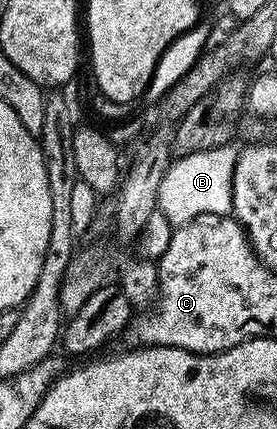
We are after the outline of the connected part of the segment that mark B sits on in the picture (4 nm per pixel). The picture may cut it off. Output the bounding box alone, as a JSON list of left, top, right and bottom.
[158,145,238,228]

